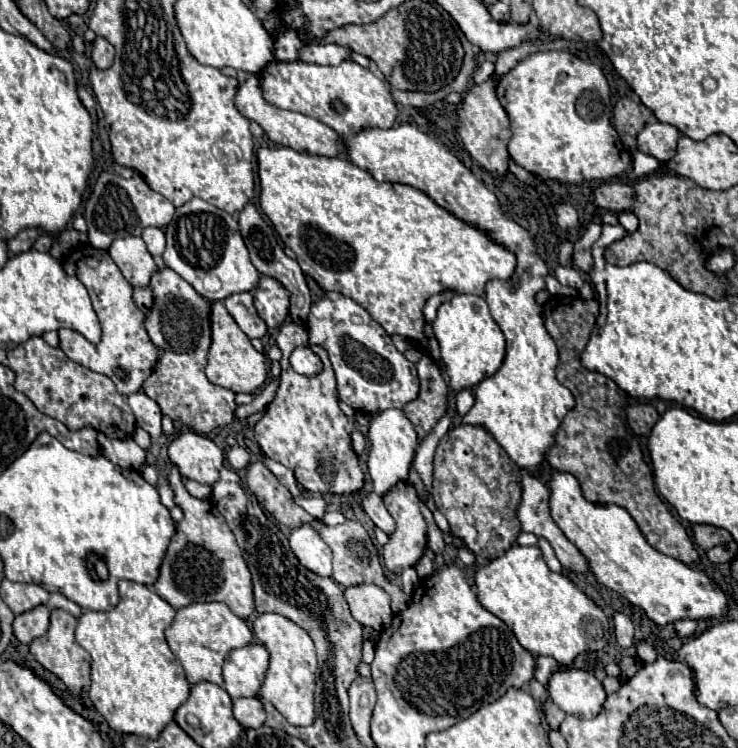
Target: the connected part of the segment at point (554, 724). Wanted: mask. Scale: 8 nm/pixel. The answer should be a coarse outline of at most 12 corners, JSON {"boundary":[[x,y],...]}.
{"boundary":[[547,702],[543,710],[549,728],[559,728],[565,712],[553,702]]}

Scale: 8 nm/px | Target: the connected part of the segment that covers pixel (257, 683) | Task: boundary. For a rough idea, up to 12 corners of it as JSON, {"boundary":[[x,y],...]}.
{"boundary":[[263,644],[231,650],[223,664],[227,694],[255,696],[269,654]]}

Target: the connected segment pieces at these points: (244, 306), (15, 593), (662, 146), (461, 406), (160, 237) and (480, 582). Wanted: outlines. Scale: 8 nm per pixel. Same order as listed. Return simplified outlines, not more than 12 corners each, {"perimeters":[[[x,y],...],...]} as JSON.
{"perimeters":[[[253,294],[223,300],[239,328],[253,340],[267,334],[253,306]],[[1,584],[1,598],[13,614],[47,604],[49,592],[39,584]],[[647,124],[637,150],[665,162],[673,158],[679,130]],[[469,390],[457,394],[455,406],[461,416],[473,408],[475,398]],[[145,228],[141,238],[153,256],[165,250],[161,228]],[[537,546],[477,570],[479,602],[531,654],[609,644],[605,612]]]}

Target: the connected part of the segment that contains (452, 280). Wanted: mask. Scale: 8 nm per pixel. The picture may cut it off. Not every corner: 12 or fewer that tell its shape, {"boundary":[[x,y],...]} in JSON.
{"boundary":[[257,150],[261,210],[323,290],[433,360],[423,306],[515,254],[347,158]]}

